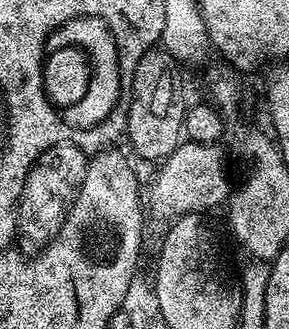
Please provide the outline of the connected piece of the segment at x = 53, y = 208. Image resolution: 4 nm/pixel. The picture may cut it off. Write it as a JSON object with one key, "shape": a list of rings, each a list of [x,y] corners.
{"shape":[[[60,142],[40,154],[39,160],[28,173],[19,202],[18,246],[24,254],[38,254],[59,234],[76,202],[77,192],[85,182],[88,164],[87,153],[73,142]]]}

